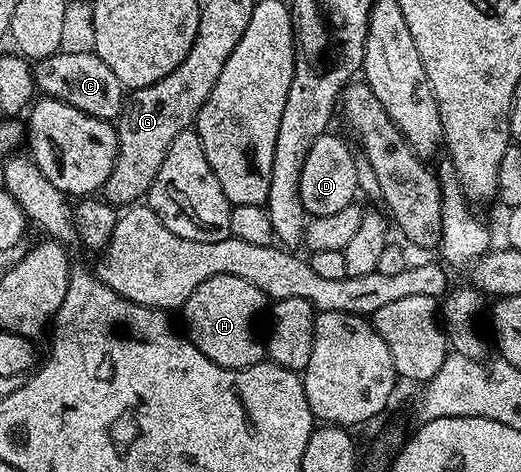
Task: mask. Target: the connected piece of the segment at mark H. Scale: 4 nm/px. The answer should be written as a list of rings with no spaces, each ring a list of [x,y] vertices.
[[[234,276],[207,278],[187,298],[183,309],[188,340],[211,362],[224,368],[249,368],[263,360],[263,348],[253,341],[253,319],[267,304],[267,297],[251,282]]]

